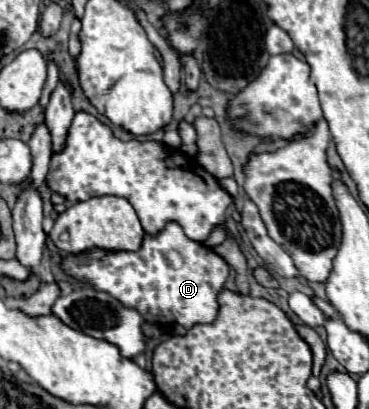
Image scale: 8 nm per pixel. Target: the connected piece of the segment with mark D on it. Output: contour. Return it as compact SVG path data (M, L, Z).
M169 221L157 235L145 233L143 245L137 251L105 251L95 247L65 255L59 265L69 277L85 281L95 291L113 295L125 307L137 309L144 321L179 323L185 329L217 319L217 297L229 277L227 261L205 243L189 239L175 221Z

